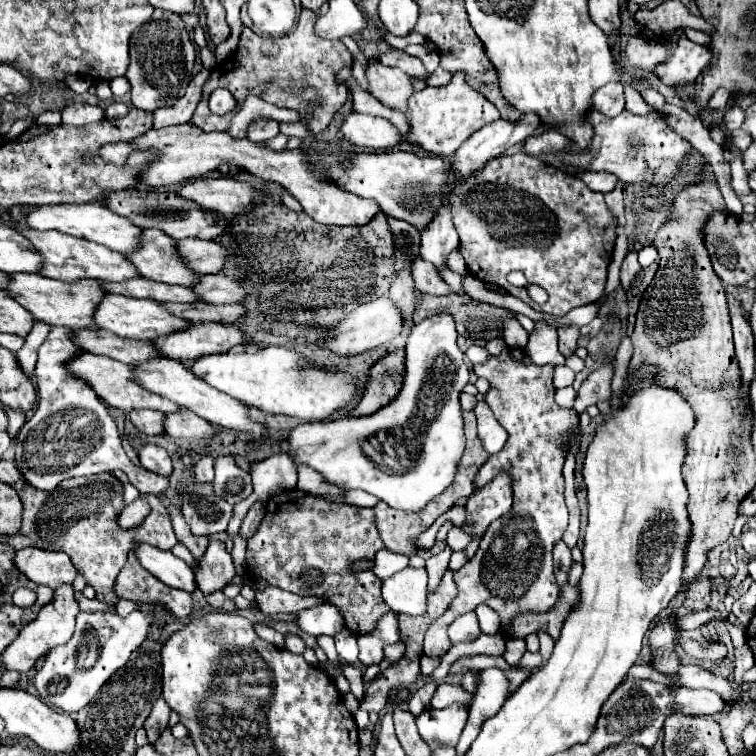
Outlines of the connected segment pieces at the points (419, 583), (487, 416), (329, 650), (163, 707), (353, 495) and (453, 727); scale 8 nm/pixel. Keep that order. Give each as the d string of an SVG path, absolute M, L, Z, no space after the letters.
M406 567L382 581L382 597L394 613L422 615L426 611L426 569Z
M480 401L476 405L474 413L478 417L478 435L482 439L484 449L490 451L490 455L498 453L504 447L504 443L508 439L508 433L502 429L502 425L496 421L492 409L484 401Z
M318 637L316 641L318 641L318 647L324 649L324 653L328 655L328 659L334 661L334 663L338 663L338 653L334 649L334 639L332 637Z
M160 697L154 707L152 707L152 713L150 717L146 719L144 723L144 729L148 733L148 743L156 743L156 739L160 737L160 733L168 727L168 719L170 719L170 707L168 703Z
M348 491L344 495L344 503L358 505L358 507L374 507L378 503L378 499L370 493L364 493L364 491Z
M450 705L446 709L426 709L418 715L418 733L428 743L430 751L438 747L456 747L458 737L466 725L468 709L464 705Z

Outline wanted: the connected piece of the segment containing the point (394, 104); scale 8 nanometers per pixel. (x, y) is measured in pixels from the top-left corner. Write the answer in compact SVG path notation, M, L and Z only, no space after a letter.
M378 59L368 61L368 83L372 89L372 95L386 107L396 109L400 113L408 111L408 99L414 95L414 85L412 79L394 69L394 67L384 67Z

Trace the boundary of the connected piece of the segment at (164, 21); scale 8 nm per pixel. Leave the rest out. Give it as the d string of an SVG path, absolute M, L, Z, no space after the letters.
M156 9L150 17L150 21L146 21L142 27L138 27L138 31L134 31L134 35L130 37L130 67L126 69L126 79L132 85L132 105L144 111L156 111L156 107L164 107L164 105L172 105L172 101L176 97L182 97L184 89L190 83L192 77L192 65L196 59L196 51L194 45L190 41L188 31L184 29L184 21L180 15L172 13L172 11L162 11Z

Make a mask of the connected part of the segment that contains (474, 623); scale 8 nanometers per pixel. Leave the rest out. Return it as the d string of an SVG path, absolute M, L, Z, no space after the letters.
M468 613L458 617L450 627L448 627L448 635L452 643L462 643L462 641L474 641L480 635L480 627L478 627L478 617L476 613Z

